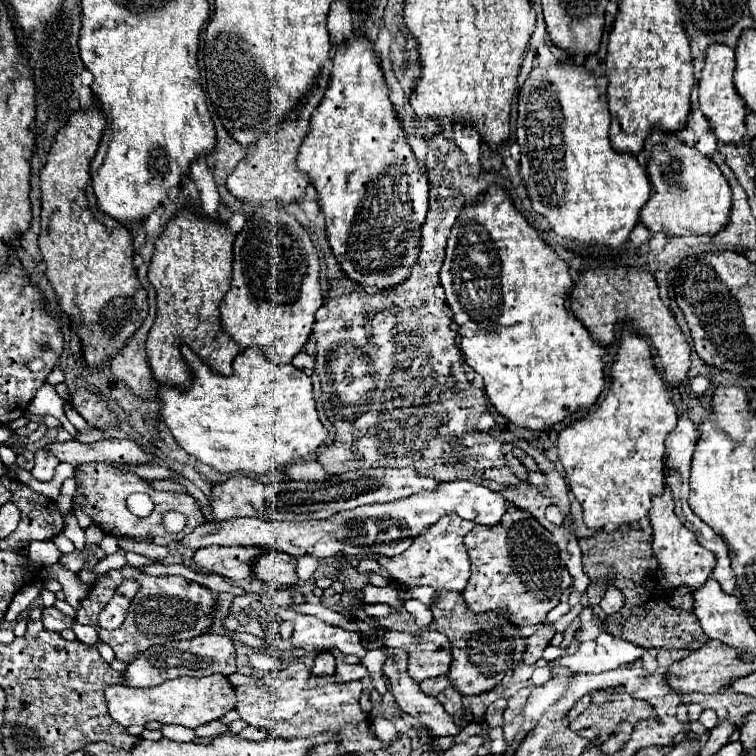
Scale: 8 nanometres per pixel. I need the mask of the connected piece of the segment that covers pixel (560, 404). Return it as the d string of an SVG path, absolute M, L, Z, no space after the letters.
M489 186L473 206L461 210L451 228L439 276L453 320L459 326L465 362L483 376L491 404L515 426L545 430L581 408L591 408L595 404L605 386L605 350L567 308L573 286L567 264L525 220L501 186Z

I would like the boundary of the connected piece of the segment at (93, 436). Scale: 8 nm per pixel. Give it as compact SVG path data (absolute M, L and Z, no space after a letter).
M87 428L87 430L83 430L83 432L77 432L77 436L75 436L77 442L86 444L99 442L99 440L103 440L103 438L105 438L105 434L103 434L101 430L97 430L97 428Z

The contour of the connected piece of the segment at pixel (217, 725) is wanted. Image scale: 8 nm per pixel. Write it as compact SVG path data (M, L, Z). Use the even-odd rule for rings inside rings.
M213 720L213 722L207 722L207 724L199 726L199 728L195 730L195 734L197 734L199 738L213 738L213 736L219 736L219 734L223 734L223 732L227 732L227 730L229 730L227 724L223 724L221 720Z

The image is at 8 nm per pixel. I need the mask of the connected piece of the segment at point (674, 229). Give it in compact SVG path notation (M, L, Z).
M657 128L645 138L643 150L647 154L651 196L641 210L641 222L649 228L651 234L663 230L679 236L713 236L727 226L731 210L731 188L711 158L703 156L693 146L687 146L675 134Z

